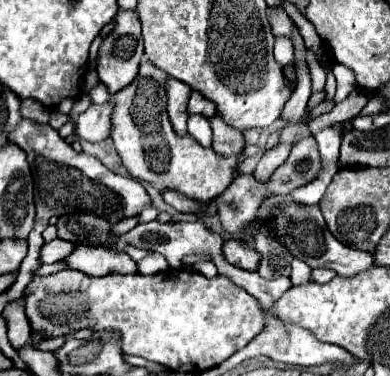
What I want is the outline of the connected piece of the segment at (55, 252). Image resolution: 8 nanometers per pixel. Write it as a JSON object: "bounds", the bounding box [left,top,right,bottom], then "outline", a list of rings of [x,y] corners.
{"bounds":[39,240,75,264],"outline":[[[51,240],[51,242],[45,242],[43,244],[43,250],[39,252],[39,262],[41,264],[53,264],[53,262],[59,262],[63,258],[67,258],[71,252],[73,252],[75,244],[71,242],[65,242],[65,240]]]}

